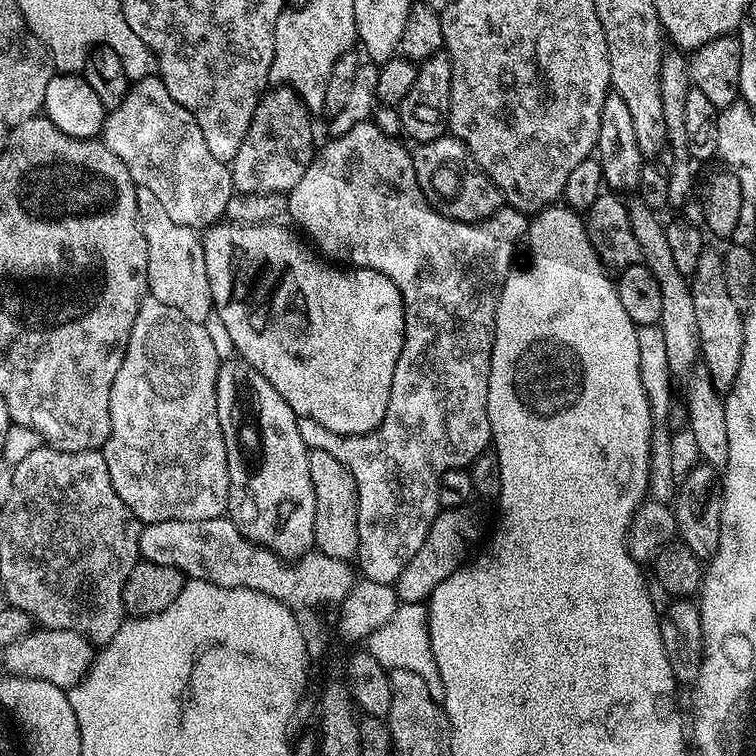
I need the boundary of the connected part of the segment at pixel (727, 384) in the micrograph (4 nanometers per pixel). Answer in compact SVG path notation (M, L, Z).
M706 250L698 258L698 266L690 277L694 298L694 318L698 318L698 338L700 339L699 359L708 372L712 385L718 390L731 388L738 374L744 345L744 318L742 309L730 298L726 290L726 270L723 255L718 251Z

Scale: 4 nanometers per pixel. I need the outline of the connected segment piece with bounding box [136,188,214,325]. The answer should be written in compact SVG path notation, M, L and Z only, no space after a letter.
M137 188L136 214L140 217L140 229L146 238L146 274L151 299L166 302L166 306L190 318L190 322L204 325L214 309L201 237L193 229L178 226L151 190Z

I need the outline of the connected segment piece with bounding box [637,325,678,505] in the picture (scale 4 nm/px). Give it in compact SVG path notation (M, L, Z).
M646 325L637 329L640 350L639 373L642 377L643 390L651 406L653 431L651 434L651 474L649 476L649 497L658 503L669 505L675 498L678 487L678 477L672 470L671 438L672 432L666 424L670 416L670 400L672 390L669 387L672 375L668 369L669 362L666 355L666 342L663 341L662 330L659 325Z

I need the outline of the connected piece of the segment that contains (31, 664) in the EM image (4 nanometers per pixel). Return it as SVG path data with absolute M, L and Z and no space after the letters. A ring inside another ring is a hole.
M37 627L26 638L2 649L4 672L26 679L42 679L62 689L73 688L81 683L92 664L94 645L82 634L72 630L54 630Z

